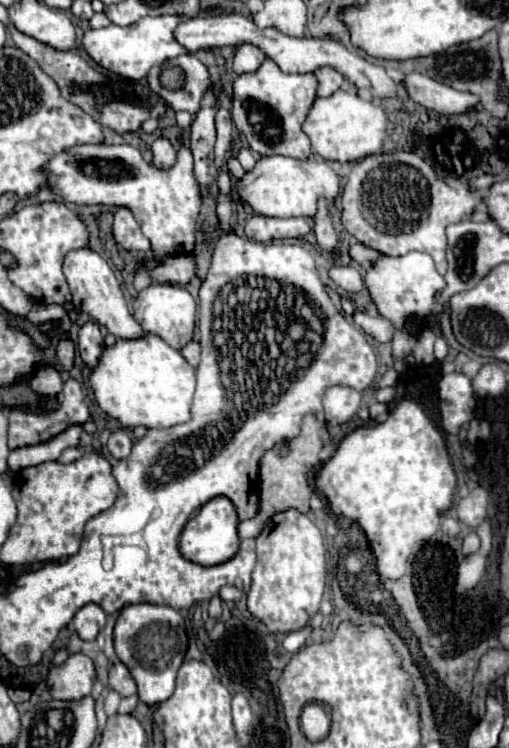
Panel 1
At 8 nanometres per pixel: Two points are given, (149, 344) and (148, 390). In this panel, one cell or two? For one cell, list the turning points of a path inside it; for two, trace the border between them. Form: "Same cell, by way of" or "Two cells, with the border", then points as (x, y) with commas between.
Same cell, by way of (162, 368)

